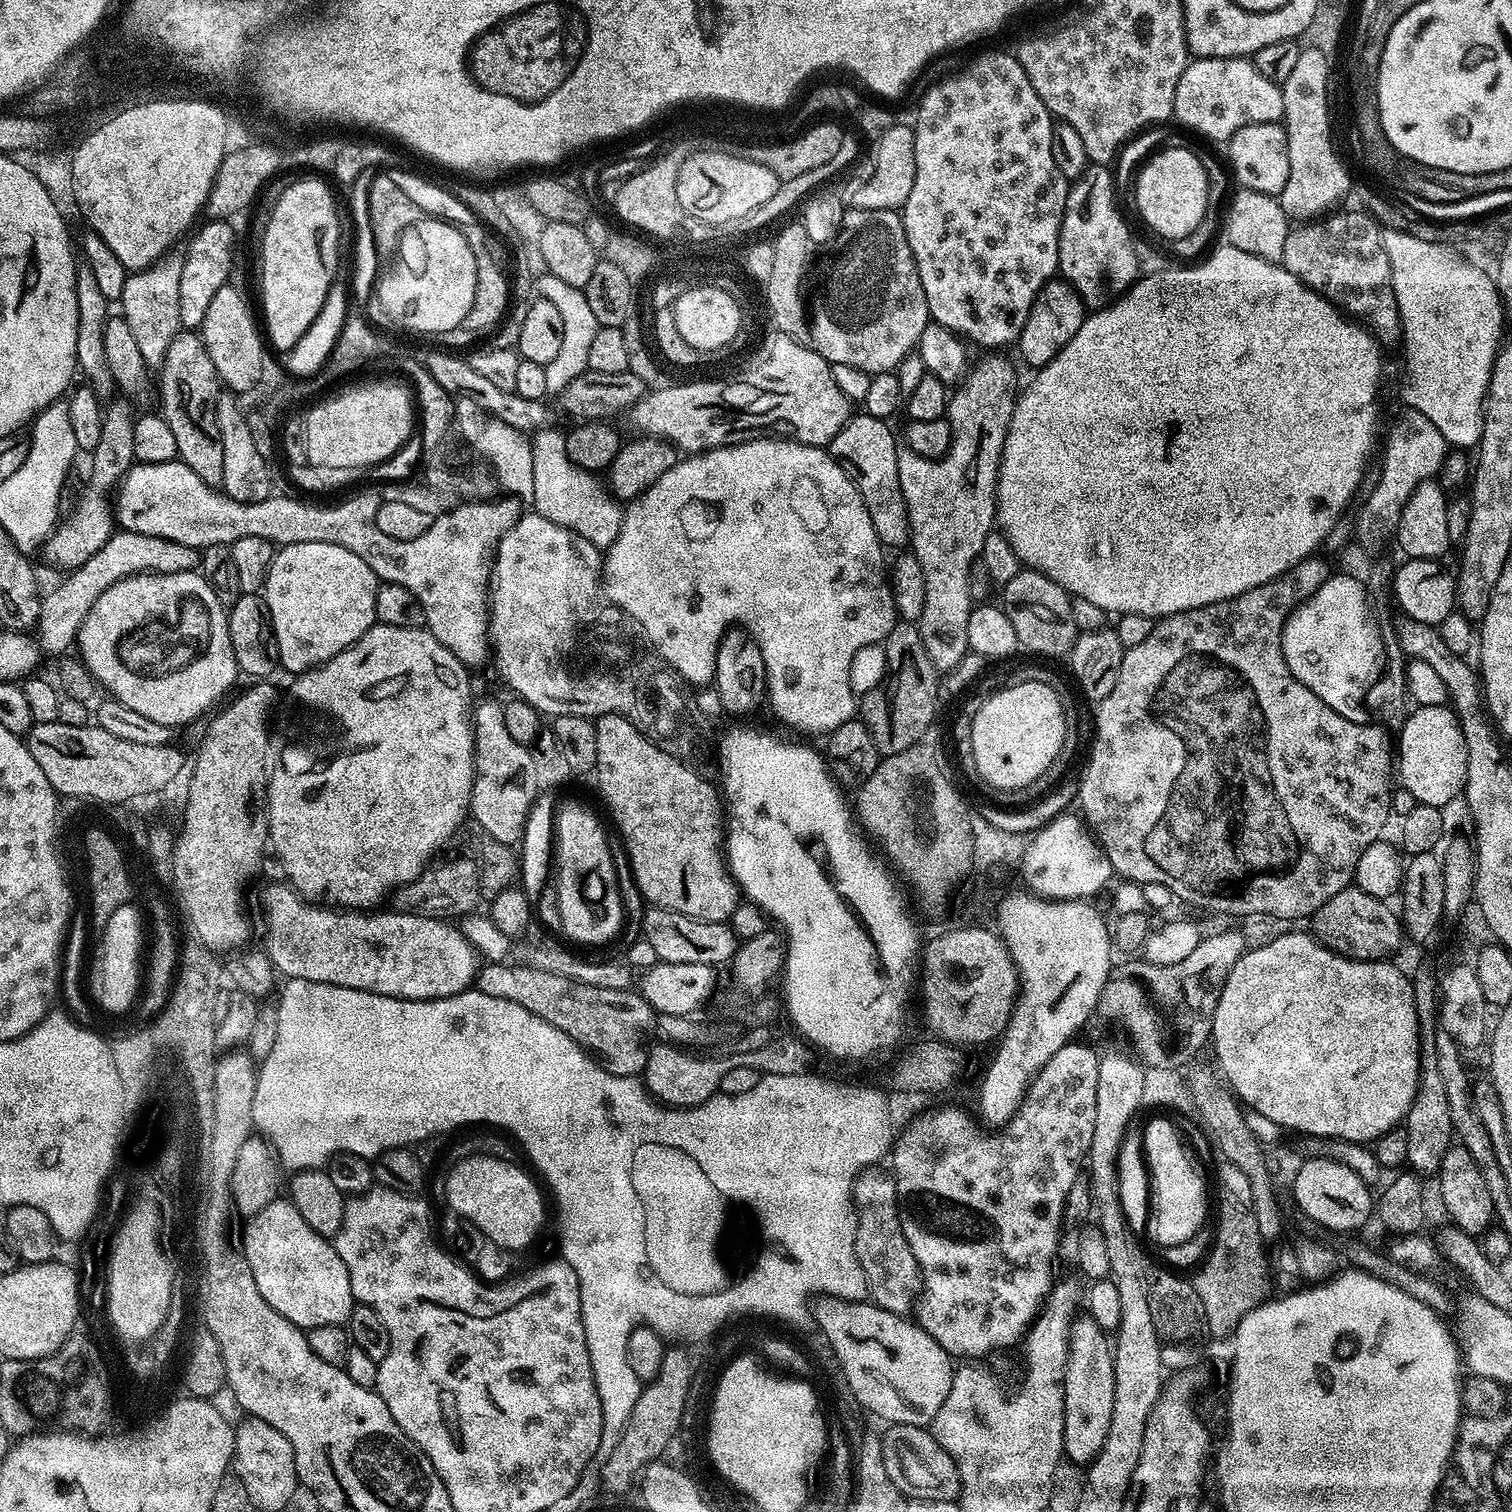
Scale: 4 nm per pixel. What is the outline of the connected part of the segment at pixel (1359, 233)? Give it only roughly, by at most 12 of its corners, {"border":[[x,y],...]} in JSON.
{"border":[[1291,227],[1281,264],[1381,345],[1403,332],[1383,229]]}

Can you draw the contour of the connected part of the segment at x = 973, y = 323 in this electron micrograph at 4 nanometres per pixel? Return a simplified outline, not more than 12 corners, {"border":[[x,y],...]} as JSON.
{"border":[[1015,55],[918,101],[929,317],[1015,345],[1070,181]]}

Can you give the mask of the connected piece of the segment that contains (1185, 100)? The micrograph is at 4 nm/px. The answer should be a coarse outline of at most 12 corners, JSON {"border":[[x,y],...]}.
{"border":[[1193,59],[1172,107],[1227,142],[1283,121],[1281,85],[1251,59]]}

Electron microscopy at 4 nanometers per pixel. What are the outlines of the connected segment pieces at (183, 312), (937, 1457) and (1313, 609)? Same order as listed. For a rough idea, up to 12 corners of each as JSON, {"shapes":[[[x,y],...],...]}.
{"shapes":[[[209,219],[184,252],[178,314],[199,329],[229,283],[235,230]],[[927,1427],[882,1432],[890,1480],[914,1501],[959,1501],[960,1471]],[[1332,574],[1288,615],[1286,666],[1365,723],[1384,646],[1363,585]]]}

